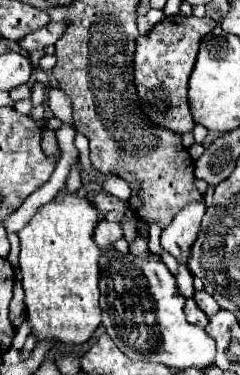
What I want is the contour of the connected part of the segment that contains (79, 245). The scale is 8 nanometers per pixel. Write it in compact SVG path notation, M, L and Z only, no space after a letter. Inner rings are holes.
M66 193L40 207L32 221L18 231L22 245L22 287L26 293L24 305L36 343L56 341L82 345L100 327L98 259L102 253L92 239L94 227L100 219L102 213L86 197Z

